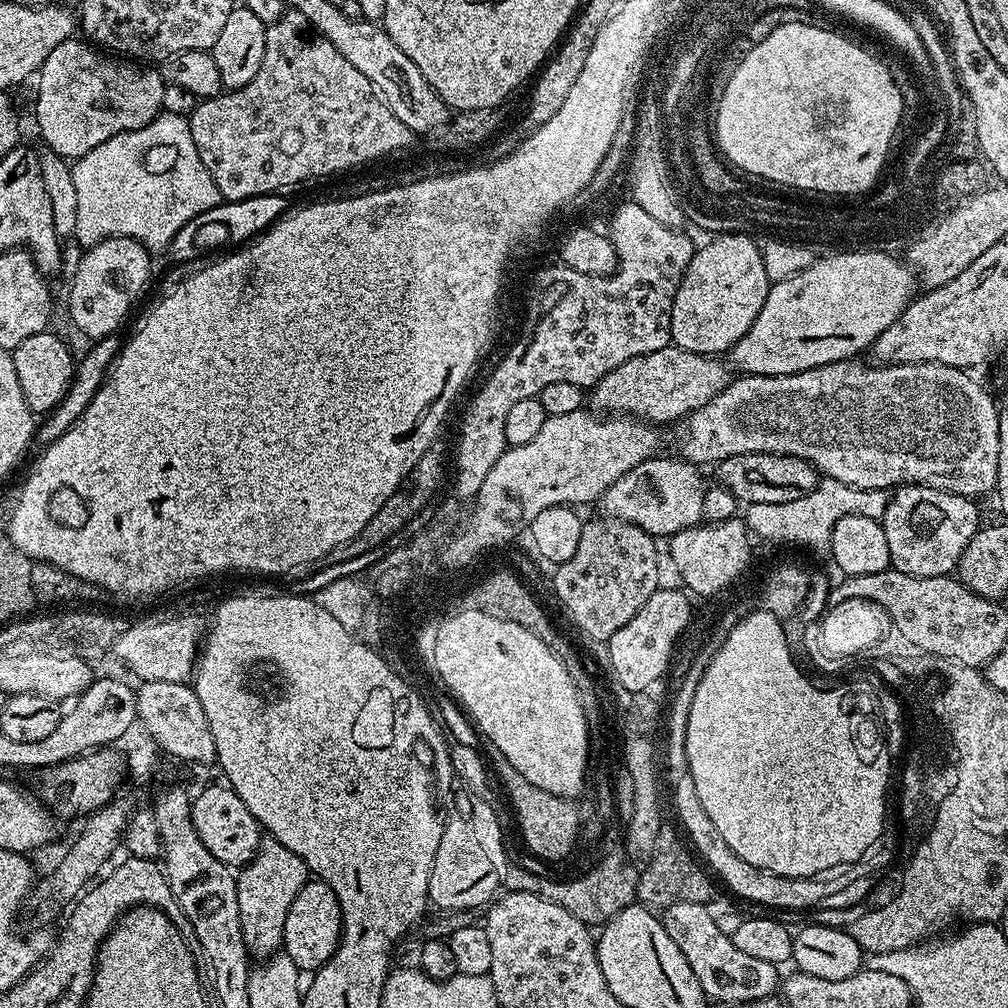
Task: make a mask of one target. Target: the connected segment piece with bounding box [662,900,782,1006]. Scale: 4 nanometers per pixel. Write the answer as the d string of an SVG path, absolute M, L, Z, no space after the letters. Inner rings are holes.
M678 900L667 905L662 912L666 934L670 934L670 938L674 938L674 943L678 946L678 950L682 950L682 958L686 958L686 962L690 962L690 970L694 970L694 978L698 978L698 986L702 986L705 997L712 1002L730 1002L732 1005L738 1006L742 1002L754 1002L773 995L782 984L781 969L770 962L762 962L762 958L742 954L742 950L738 950L734 946L732 937L722 934L722 930L718 930L715 915L708 911L709 909L703 904Z

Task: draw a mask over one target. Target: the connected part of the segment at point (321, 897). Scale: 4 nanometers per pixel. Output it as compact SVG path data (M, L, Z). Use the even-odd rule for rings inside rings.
M309 879L298 890L298 898L290 905L284 927L283 955L288 956L301 973L314 974L336 952L340 945L340 907L338 898L324 880Z

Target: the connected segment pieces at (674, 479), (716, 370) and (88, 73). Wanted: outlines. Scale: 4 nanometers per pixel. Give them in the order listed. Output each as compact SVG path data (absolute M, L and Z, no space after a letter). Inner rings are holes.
M657 454L618 478L614 486L599 496L598 506L604 511L601 513L609 520L630 522L654 538L671 538L676 532L701 523L704 520L702 504L706 491L706 483L700 477L701 469L689 460L672 456Z
M675 346L654 350L654 354L630 358L630 362L614 366L614 370L610 370L610 374L602 377L591 389L591 407L604 414L643 418L656 426L668 424L671 420L678 422L726 390L730 383L730 368L725 361L724 365L720 360L723 359L712 354L691 352Z
M73 38L54 46L50 58L38 73L40 85L36 88L36 124L40 127L43 147L65 158L85 156L94 146L102 146L110 138L123 132L133 132L146 126L162 111L164 79L156 66L145 66L116 54L109 54L93 46L87 39Z

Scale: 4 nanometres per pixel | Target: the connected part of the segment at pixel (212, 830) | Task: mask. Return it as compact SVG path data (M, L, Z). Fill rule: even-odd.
M227 783L212 784L204 788L200 793L191 797L192 822L194 830L198 832L198 838L218 858L218 862L228 865L233 870L239 870L254 858L254 854L262 839L262 829L254 814L246 810L246 802L238 798L238 794Z

